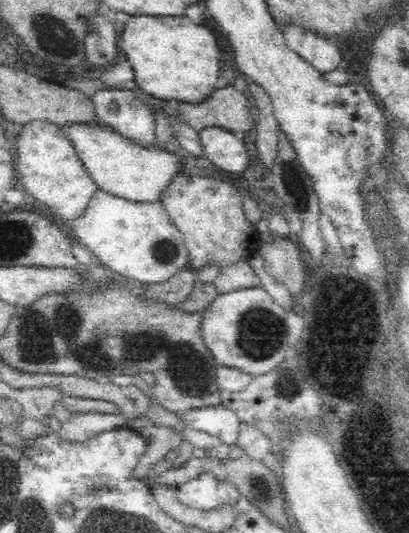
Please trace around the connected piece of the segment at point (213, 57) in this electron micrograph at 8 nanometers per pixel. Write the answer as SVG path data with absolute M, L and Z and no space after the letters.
M132 16L124 26L118 48L128 56L138 88L162 100L176 98L192 104L208 100L216 92L216 82L224 66L214 32L206 26L192 24L186 16Z

